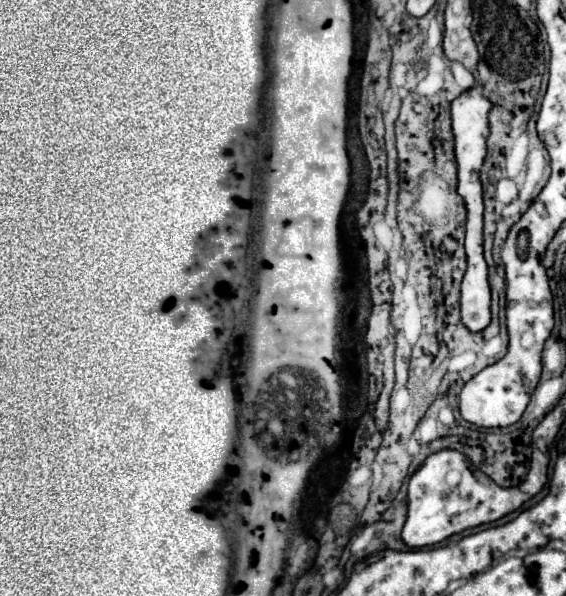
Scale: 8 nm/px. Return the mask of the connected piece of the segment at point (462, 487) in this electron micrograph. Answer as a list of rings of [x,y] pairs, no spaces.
[[[534,446],[534,456],[538,456],[538,468],[530,468],[532,472],[528,474],[524,484],[500,490],[494,480],[478,478],[474,470],[466,464],[466,456],[462,456],[460,452],[448,448],[430,454],[408,483],[408,518],[402,528],[404,544],[410,548],[434,546],[452,534],[496,522],[502,516],[518,510],[526,500],[536,496],[548,480],[548,456],[540,452],[538,446]]]

